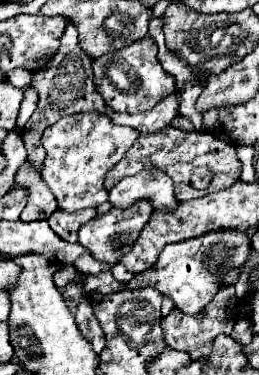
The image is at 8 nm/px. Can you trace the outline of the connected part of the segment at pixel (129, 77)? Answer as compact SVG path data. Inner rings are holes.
M151 35L117 49L113 53L101 55L93 61L93 83L105 103L117 113L139 113L153 109L163 97L175 91L175 79L157 61L157 43Z

